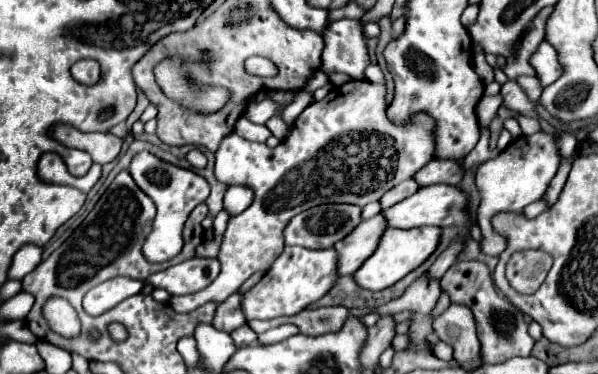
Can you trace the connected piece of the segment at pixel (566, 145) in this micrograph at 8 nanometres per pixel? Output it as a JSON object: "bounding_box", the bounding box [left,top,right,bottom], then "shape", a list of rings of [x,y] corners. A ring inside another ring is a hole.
{"bounding_box":[558,132,578,158],"shape":[[[562,132],[562,136],[558,136],[558,140],[560,140],[560,150],[562,150],[562,156],[564,158],[570,158],[572,154],[574,154],[574,148],[576,148],[576,144],[578,144],[578,140],[574,138],[574,134],[564,134]]]}

